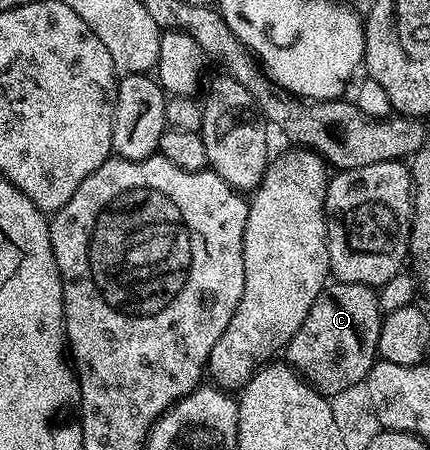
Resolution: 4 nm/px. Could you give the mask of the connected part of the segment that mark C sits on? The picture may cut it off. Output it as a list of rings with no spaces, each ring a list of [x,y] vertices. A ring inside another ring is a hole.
[[[327,282],[312,301],[304,325],[296,329],[284,349],[284,359],[307,383],[327,397],[363,382],[379,358],[378,342],[384,312],[378,307],[378,292],[355,283]]]

